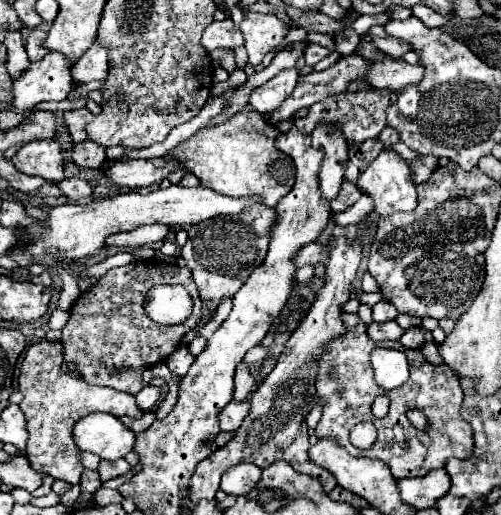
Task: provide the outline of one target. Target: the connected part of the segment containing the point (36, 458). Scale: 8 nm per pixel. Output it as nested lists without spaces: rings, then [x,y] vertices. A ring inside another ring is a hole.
[[[40,340],[26,350],[26,356],[18,374],[18,390],[24,394],[20,402],[20,410],[26,416],[26,430],[30,432],[26,458],[36,472],[50,474],[52,478],[66,480],[68,484],[78,484],[80,474],[84,472],[78,460],[78,446],[72,440],[72,426],[78,418],[92,412],[108,412],[116,418],[130,416],[140,418],[142,410],[138,410],[134,396],[126,392],[118,392],[114,388],[102,388],[86,384],[82,378],[68,374],[62,370],[62,344]]]

